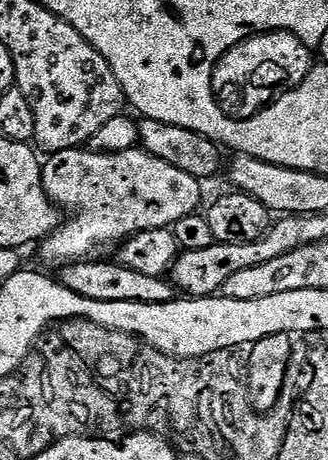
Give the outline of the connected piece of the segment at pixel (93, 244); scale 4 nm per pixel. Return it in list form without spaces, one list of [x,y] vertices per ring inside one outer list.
[[[88,147],[66,149],[50,154],[42,162],[42,167],[43,186],[48,197],[66,212],[67,209],[71,212],[71,221],[64,220],[38,246],[40,255],[47,261],[85,261],[102,254],[99,252],[106,245],[122,243],[135,233],[174,227],[177,219],[200,208],[199,200],[203,197],[204,186],[196,177],[173,167],[173,163],[165,163],[165,159],[157,159],[157,155],[149,155],[142,147],[116,153],[95,153]]]

